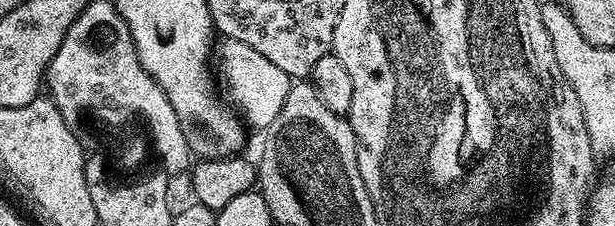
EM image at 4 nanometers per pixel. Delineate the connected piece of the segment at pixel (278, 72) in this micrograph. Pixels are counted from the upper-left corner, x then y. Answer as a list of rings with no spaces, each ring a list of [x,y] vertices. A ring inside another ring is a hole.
[[[222,37],[215,46],[215,70],[219,78],[221,73],[221,78],[225,81],[225,90],[230,98],[228,101],[236,107],[240,117],[250,127],[268,128],[275,116],[279,116],[279,108],[283,108],[283,100],[287,100],[291,79],[287,72],[283,72],[283,68],[271,64],[267,56],[259,56],[255,48],[239,40]]]

